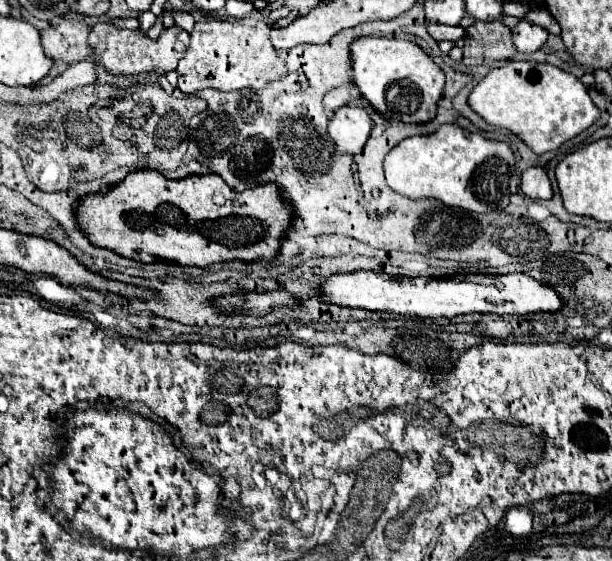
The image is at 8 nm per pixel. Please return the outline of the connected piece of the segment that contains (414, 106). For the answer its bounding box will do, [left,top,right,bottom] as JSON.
[350,36,444,124]

